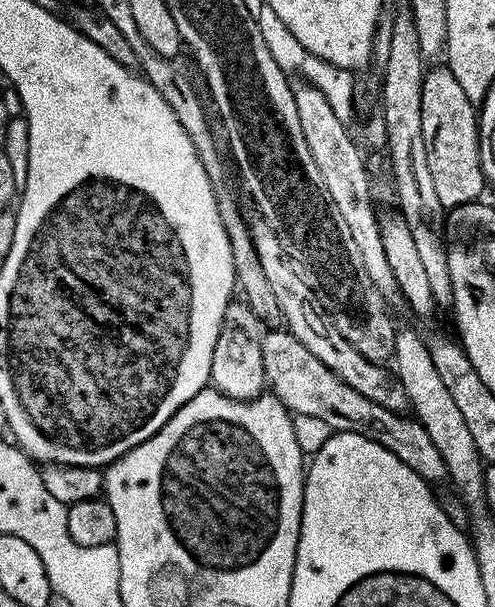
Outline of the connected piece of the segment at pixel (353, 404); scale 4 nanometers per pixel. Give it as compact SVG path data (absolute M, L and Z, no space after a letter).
M282 328L265 331L262 342L262 360L265 383L271 393L279 398L284 408L293 415L313 415L325 422L333 432L360 434L370 441L378 442L386 450L410 466L415 473L435 484L447 477L445 462L438 448L430 439L425 428L415 418L386 410L370 398L365 398L358 391L347 386L332 371L327 370L302 342Z

